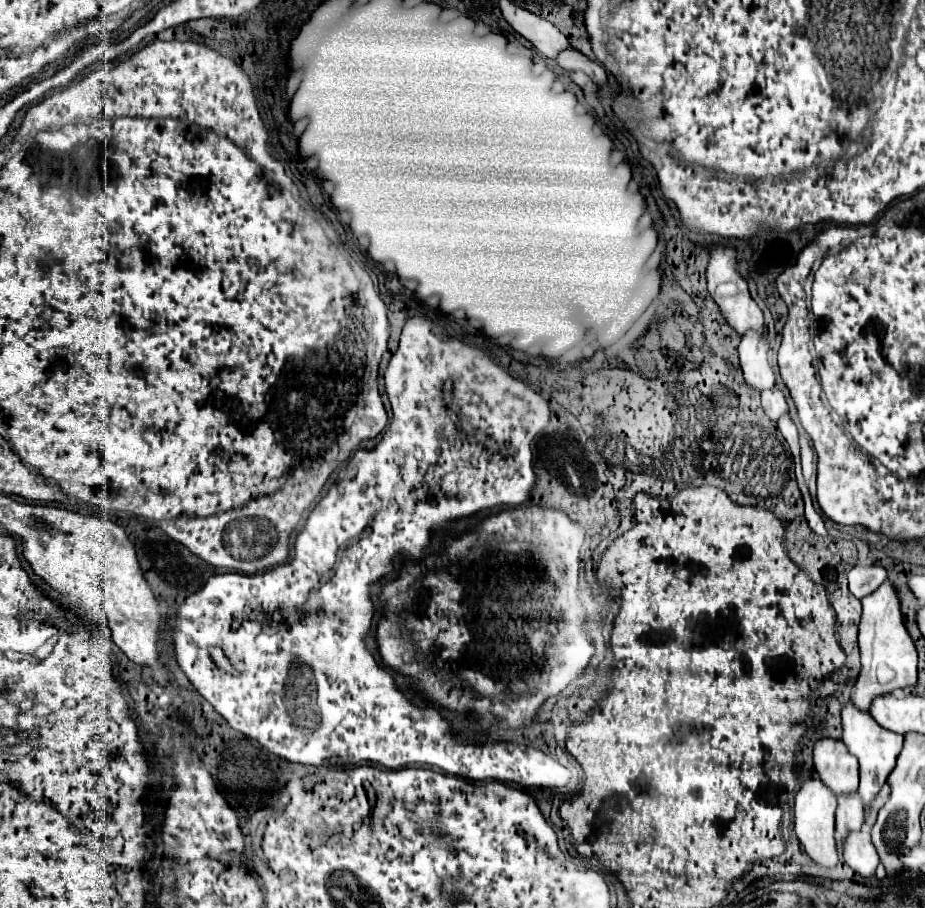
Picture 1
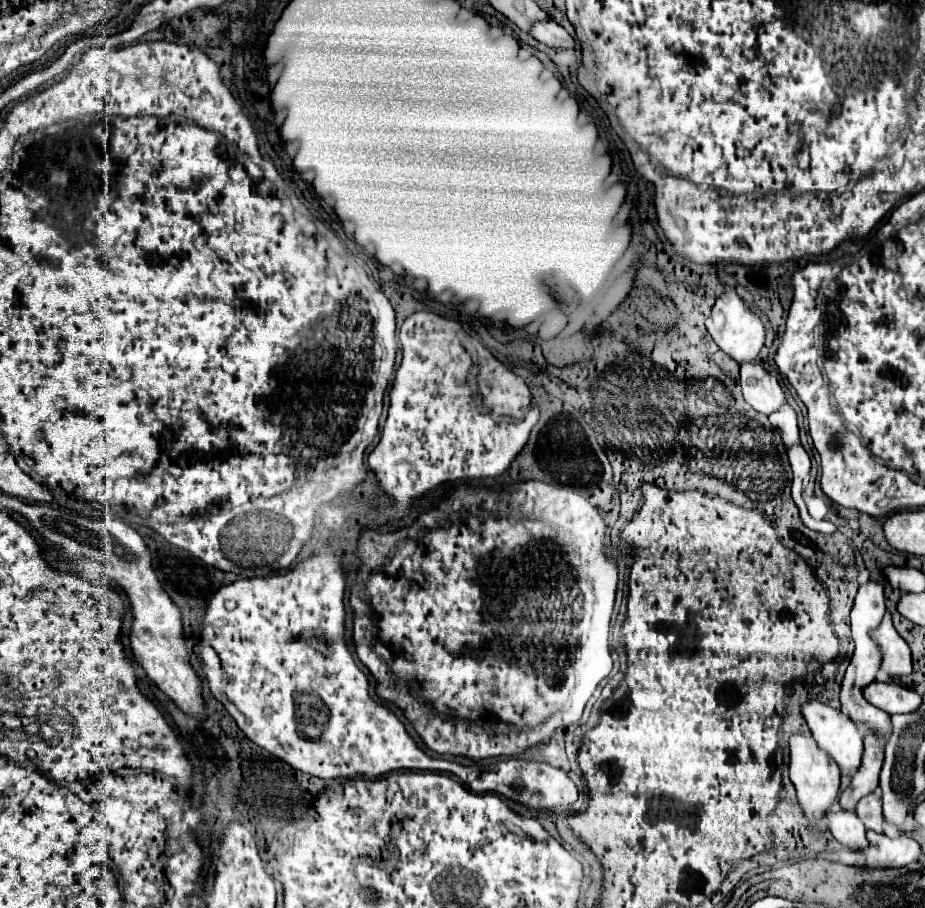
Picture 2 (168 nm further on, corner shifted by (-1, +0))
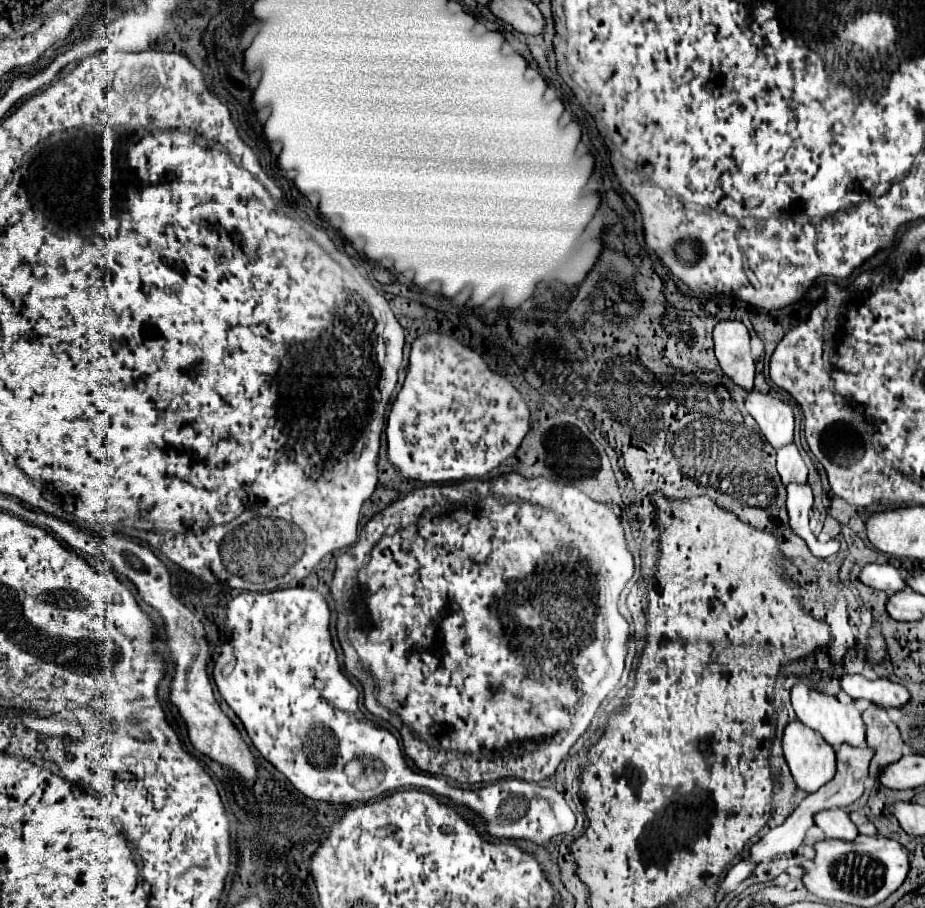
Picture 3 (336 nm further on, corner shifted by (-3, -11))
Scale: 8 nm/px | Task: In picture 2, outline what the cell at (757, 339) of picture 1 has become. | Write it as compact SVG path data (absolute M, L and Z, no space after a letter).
M758 363L740 365L740 385L744 401L762 415L770 415L786 405L786 397L778 379Z

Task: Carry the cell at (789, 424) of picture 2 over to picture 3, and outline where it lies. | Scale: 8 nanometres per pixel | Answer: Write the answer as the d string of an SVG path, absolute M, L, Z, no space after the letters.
M794 442L786 444L784 448L778 448L778 474L784 484L806 482L808 468Z

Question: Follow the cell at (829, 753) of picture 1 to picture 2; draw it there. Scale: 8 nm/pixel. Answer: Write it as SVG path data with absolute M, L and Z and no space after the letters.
M806 701L802 705L802 715L818 745L822 745L822 749L826 749L838 763L842 777L852 777L858 771L858 761L862 759L862 735L858 731L858 725L842 711L832 709L820 701Z

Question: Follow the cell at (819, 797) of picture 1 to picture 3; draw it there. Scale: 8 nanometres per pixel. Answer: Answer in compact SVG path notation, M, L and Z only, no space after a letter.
M790 722L784 730L784 740L782 740L782 748L784 748L784 758L790 766L790 772L794 776L794 782L796 786L806 792L806 794L812 794L816 792L818 788L822 788L824 784L828 784L832 780L832 776L836 776L836 754L834 754L834 748L830 744L824 742L824 738L806 728L802 722Z

